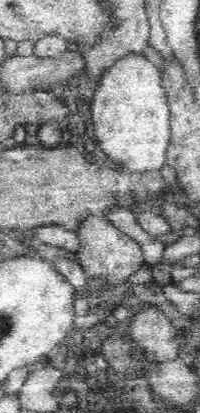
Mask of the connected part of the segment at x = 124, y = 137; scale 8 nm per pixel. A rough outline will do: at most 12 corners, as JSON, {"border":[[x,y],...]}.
{"border":[[143,53],[101,71],[90,100],[113,164],[163,167],[167,103]]}

